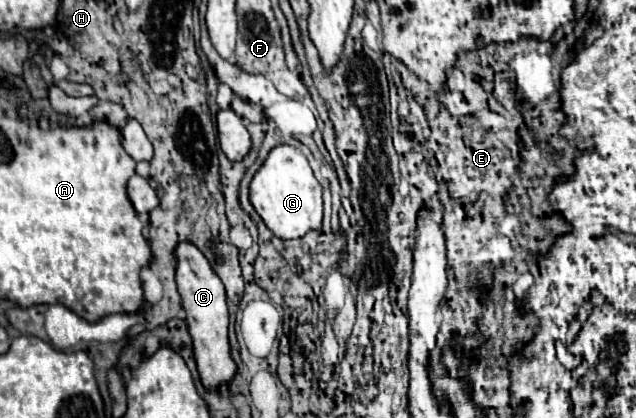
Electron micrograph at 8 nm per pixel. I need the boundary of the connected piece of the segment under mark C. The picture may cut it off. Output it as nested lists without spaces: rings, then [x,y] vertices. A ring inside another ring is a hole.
[[[181,241],[175,247],[175,279],[181,295],[183,309],[187,313],[185,321],[189,327],[189,335],[193,339],[193,353],[197,361],[197,369],[201,375],[201,381],[207,389],[217,389],[221,383],[229,383],[235,375],[235,361],[229,353],[229,339],[227,339],[227,301],[225,301],[225,287],[217,273],[211,269],[207,257],[193,245],[191,241]]]

